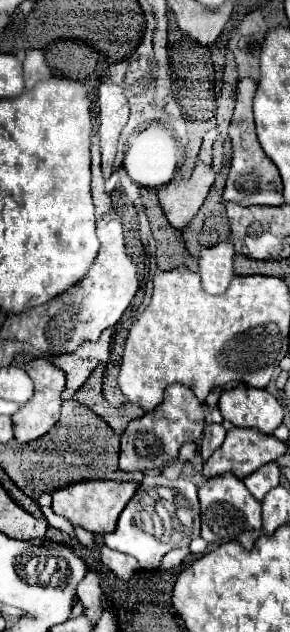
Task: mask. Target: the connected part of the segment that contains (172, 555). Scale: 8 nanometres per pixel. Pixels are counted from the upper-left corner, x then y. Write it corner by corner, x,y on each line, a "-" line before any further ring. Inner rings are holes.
177,548
177,550
171,550
169,554
165,554
165,558
161,560
159,564
159,570
169,570
169,568
177,568
183,558
189,554
189,548

